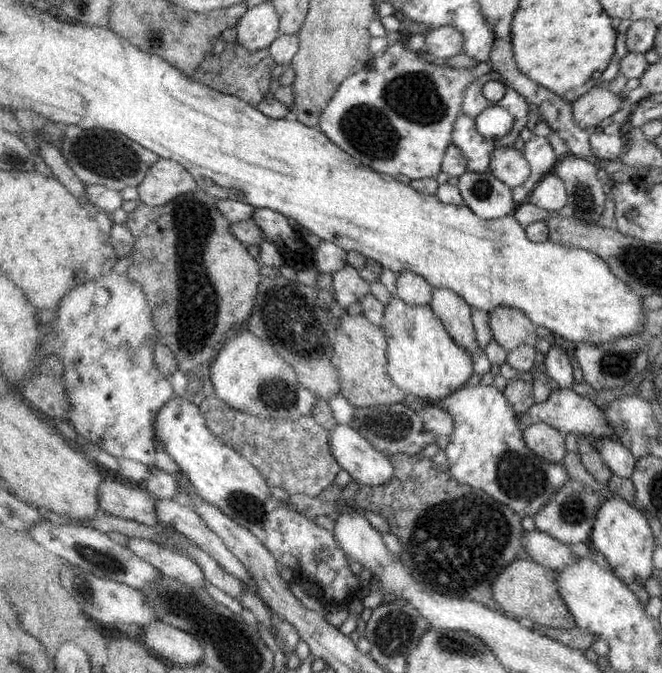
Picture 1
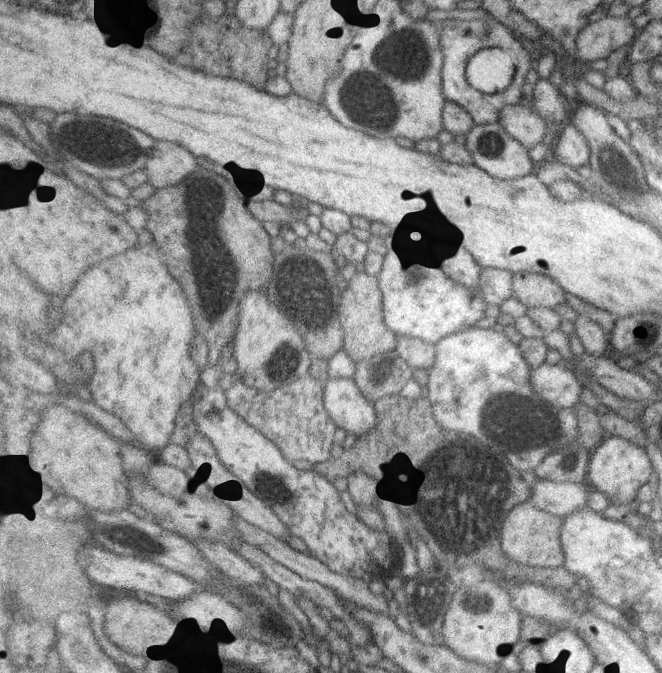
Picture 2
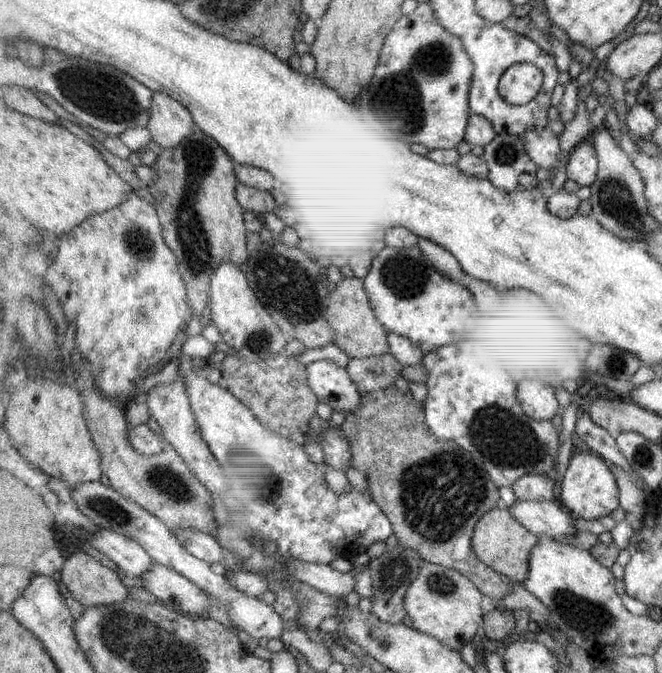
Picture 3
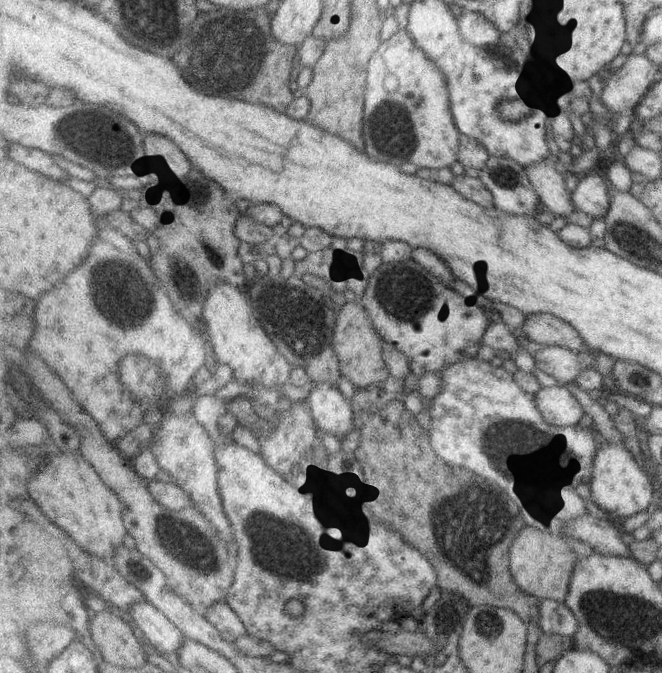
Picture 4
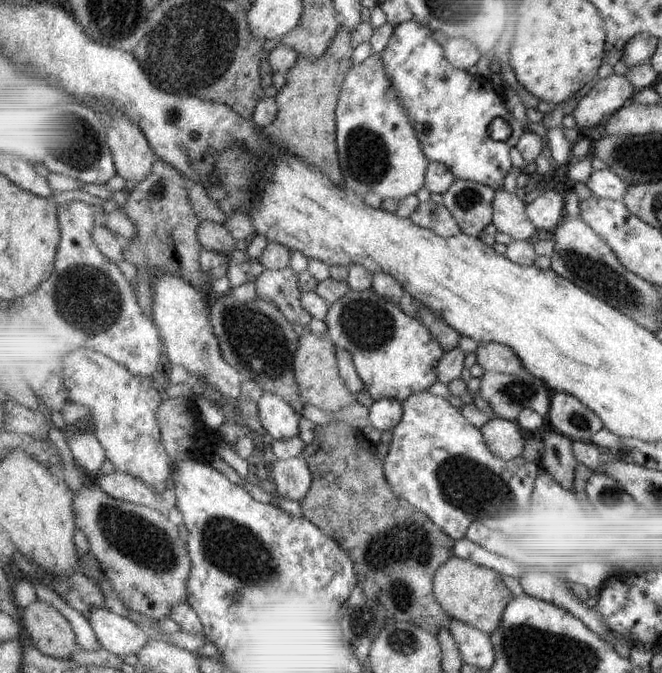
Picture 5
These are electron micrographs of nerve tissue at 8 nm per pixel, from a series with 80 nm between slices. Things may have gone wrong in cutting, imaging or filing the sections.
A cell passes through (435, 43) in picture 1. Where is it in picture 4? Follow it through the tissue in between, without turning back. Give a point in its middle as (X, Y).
(477, 30)

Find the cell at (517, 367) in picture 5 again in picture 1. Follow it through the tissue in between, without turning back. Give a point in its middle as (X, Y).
(509, 328)

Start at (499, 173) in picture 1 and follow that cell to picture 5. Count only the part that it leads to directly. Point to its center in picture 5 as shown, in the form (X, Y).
(511, 218)

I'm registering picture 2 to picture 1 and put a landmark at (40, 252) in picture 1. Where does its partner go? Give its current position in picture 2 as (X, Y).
(55, 241)

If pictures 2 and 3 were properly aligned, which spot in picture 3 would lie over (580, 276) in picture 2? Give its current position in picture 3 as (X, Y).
(560, 294)

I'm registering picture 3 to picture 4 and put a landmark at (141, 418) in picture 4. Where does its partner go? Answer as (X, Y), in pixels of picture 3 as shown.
(133, 363)

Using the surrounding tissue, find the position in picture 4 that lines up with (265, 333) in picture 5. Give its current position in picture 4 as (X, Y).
(306, 314)

